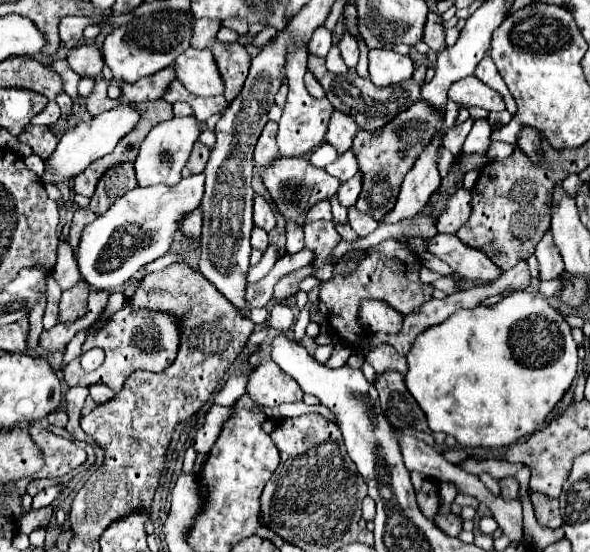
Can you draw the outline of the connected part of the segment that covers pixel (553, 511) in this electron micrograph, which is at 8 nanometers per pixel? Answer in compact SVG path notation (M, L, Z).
M531 492L529 494L533 508L535 508L535 518L541 526L547 528L559 528L561 526L561 512L559 512L559 500L557 498L547 498L543 494Z

